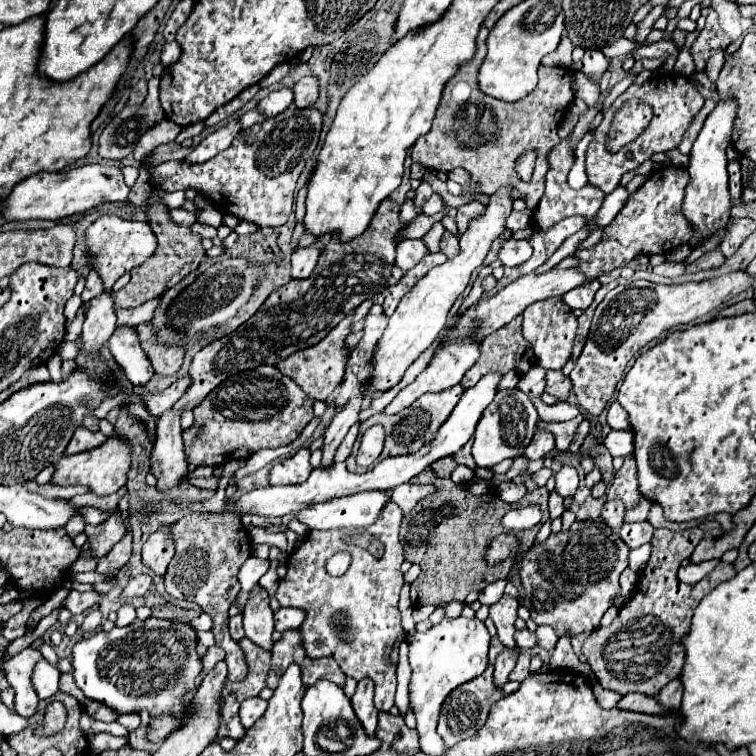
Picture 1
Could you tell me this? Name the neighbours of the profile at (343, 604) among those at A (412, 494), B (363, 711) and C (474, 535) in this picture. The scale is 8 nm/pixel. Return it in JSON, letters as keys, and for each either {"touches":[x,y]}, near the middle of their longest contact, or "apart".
{"A":{"touches":[397,505]},"B":{"touches":[373,691]},"C":{"touches":[399,538]}}

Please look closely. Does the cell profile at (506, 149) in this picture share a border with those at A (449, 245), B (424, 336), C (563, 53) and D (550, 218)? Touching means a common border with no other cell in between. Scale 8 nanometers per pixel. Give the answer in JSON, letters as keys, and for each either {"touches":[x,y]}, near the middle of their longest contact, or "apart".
{"A":"apart","B":{"touches":[501,188]},"C":{"touches":[555,65]},"D":{"touches":[545,174]}}

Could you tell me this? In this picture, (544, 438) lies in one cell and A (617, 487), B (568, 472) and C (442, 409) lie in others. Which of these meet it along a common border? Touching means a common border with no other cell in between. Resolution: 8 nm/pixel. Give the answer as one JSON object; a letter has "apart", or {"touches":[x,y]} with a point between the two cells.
{"A":"apart","B":"apart","C":"apart"}

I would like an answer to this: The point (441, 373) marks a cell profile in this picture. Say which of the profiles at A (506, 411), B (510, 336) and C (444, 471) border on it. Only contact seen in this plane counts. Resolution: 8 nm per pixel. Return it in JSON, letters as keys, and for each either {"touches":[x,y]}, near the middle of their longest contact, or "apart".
{"A":"apart","B":{"touches":[473,364]},"C":"apart"}

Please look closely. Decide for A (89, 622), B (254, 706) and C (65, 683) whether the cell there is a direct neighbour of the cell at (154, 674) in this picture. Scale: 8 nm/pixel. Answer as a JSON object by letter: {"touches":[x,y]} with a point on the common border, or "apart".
{"A":{"touches":[91,633]},"B":"apart","C":{"touches":[77,686]}}

